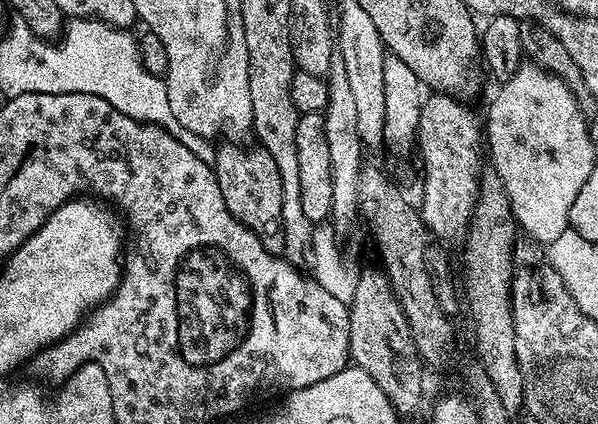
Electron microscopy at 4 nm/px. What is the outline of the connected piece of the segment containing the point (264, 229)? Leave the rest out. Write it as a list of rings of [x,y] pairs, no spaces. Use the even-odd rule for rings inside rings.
[[[224,141],[220,146],[223,147],[213,157],[213,169],[221,196],[225,196],[225,208],[229,208],[235,219],[245,224],[257,240],[261,240],[270,254],[282,255],[285,228],[281,220],[281,176],[277,173],[273,156],[255,144],[247,147],[247,144]]]

